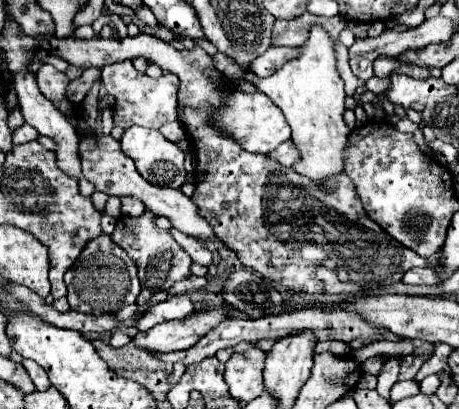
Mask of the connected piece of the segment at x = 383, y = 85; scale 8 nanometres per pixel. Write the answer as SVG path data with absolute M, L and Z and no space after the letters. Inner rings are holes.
M373 76L371 79L365 82L365 86L369 91L375 93L376 95L380 95L389 90L391 84L389 77L378 78Z

